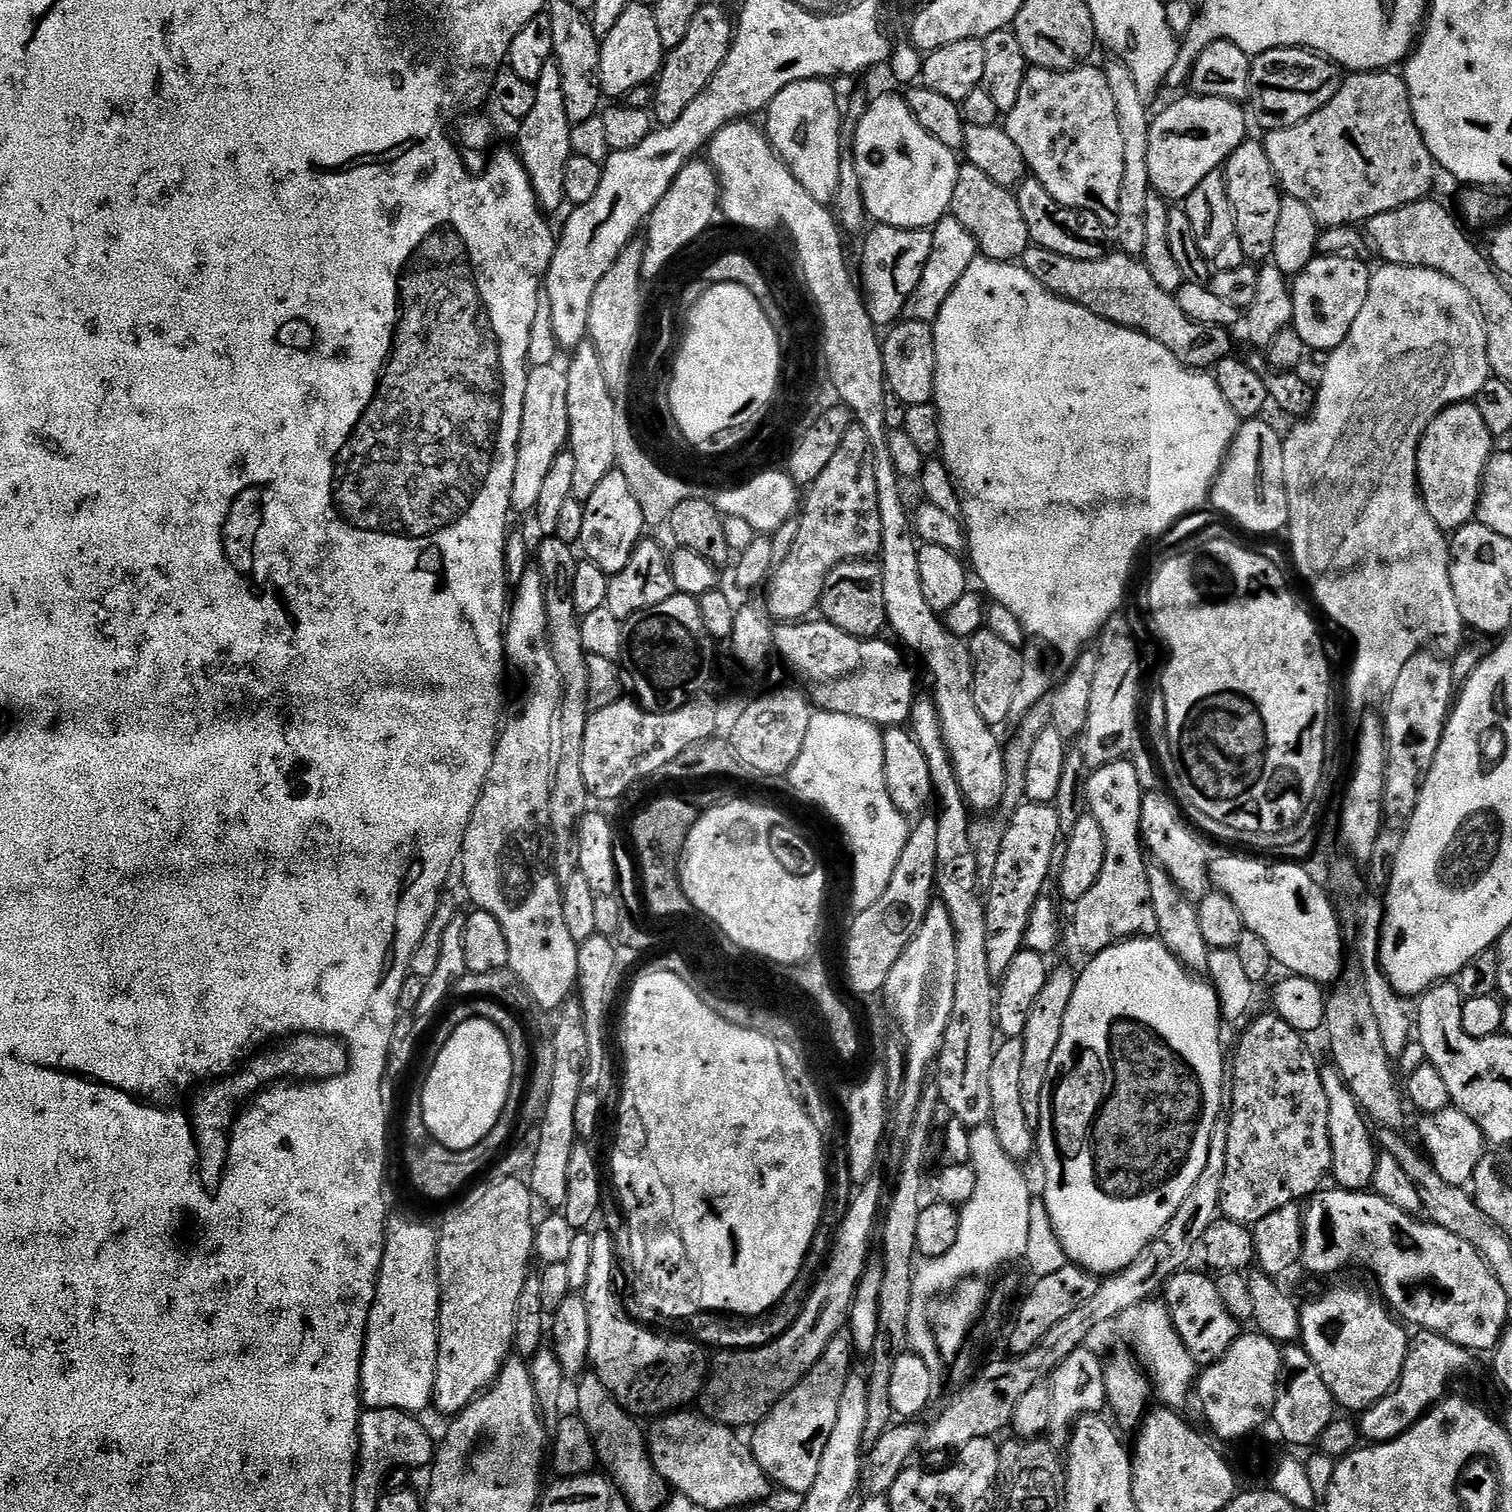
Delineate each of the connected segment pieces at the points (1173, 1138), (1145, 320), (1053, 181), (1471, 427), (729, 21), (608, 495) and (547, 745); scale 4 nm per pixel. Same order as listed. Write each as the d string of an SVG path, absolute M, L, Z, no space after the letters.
M1160 939L1122 940L1095 953L1089 960L1092 961L1085 966L1084 973L1076 976L1073 997L1066 1010L1066 1022L1062 1022L1062 1038L1058 1042L1058 1050L1054 1050L1050 1070L1046 1074L1038 1125L1038 1156L1040 1154L1040 1160L1044 1163L1042 1199L1046 1202L1050 1222L1058 1234L1058 1242L1062 1242L1062 1250L1066 1250L1069 1261L1079 1268L1107 1278L1131 1266L1138 1254L1142 1254L1152 1240L1159 1238L1170 1218L1178 1214L1178 1206L1186 1202L1186 1194L1190 1194L1194 1182L1198 1182L1202 1175L1206 1167L1206 1154L1210 1150L1210 1130L1214 1130L1214 1122L1222 1115L1220 1103L1226 1100L1226 1056L1224 1060L1224 1048L1220 1045L1222 1017L1218 994L1207 979L1185 968Z
M1029 246L1022 257L1022 267L1056 296L1073 300L1118 326L1146 334L1154 338L1154 342L1162 342L1162 346L1166 346L1166 350L1170 350L1170 354L1174 354L1174 358L1187 368L1215 369L1216 363L1233 351L1233 333L1227 328L1195 324L1186 318L1178 307L1175 295L1162 290L1162 286L1154 282L1143 259L1116 250L1097 260L1079 260L1054 254L1054 250Z
M1092 62L1065 72L1029 67L1018 102L1003 117L1002 127L1022 150L1027 171L1046 186L1050 198L1075 212L1094 214L1106 226L1115 225L1126 150L1103 67L1095 68Z
M1475 403L1451 404L1438 418L1430 422L1422 434L1416 451L1416 477L1420 483L1420 496L1430 518L1436 525L1451 534L1464 524L1473 523L1480 501L1480 483L1494 451L1494 437L1482 422Z
M701 3L698 14L694 14L694 22L686 33L686 38L682 38L680 45L667 49L660 74L654 81L656 93L652 96L650 111L657 125L676 122L689 109L694 98L698 98L706 90L718 68L726 61L733 35L734 20L732 16L728 17L727 10L716 4Z
M617 470L606 474L606 478L598 482L594 494L590 494L583 501L583 505L584 517L579 547L584 548L583 555L590 562L594 562L594 566L598 566L610 578L616 576L626 570L626 562L630 562L637 544L645 535L642 507L631 494L631 486L625 475Z
M530 570L515 585L506 613L504 651L507 663L511 667L513 664L524 679L524 701L509 720L507 717L499 733L490 774L478 798L478 806L474 806L458 864L461 869L464 867L464 888L469 898L476 903L473 905L481 912L494 914L494 918L498 918L498 926L502 926L502 934L506 934L506 946L510 946L508 968L533 997L537 1009L559 1010L573 995L578 984L578 946L574 938L570 938L566 918L562 916L561 881L550 863L550 852L548 856L544 849L544 831L547 833L550 828L548 803L552 793L552 738L558 719L562 685L558 662L548 642L544 580L539 571Z

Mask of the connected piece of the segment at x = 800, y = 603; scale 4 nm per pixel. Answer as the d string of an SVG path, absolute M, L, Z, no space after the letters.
M854 426L848 431L842 446L838 446L834 458L827 464L826 470L818 474L817 480L807 489L806 494L808 497L803 497L802 511L798 516L798 542L794 550L790 550L788 557L775 565L766 585L768 615L776 622L800 622L811 617L820 607L824 583L834 566L847 560L866 560L879 553L882 546L882 517L879 514L878 485L874 480L874 462L872 450L868 447L866 430Z

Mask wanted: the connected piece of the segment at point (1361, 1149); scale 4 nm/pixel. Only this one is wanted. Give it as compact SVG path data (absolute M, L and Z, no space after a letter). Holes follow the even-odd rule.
M1335 1066L1321 1067L1320 1077L1326 1090L1330 1106L1330 1150L1332 1151L1331 1179L1339 1187L1348 1188L1351 1192L1362 1192L1372 1187L1376 1173L1378 1144L1374 1132L1368 1129L1369 1121L1360 1110L1360 1104L1354 1098L1352 1089L1348 1088L1344 1076ZM1336 1179L1336 1180L1335 1180Z

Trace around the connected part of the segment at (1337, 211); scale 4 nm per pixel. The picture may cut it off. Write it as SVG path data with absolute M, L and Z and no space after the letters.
M1396 70L1345 75L1340 81L1338 94L1334 94L1322 110L1310 114L1310 118L1294 126L1274 128L1263 135L1266 158L1270 158L1272 172L1283 195L1298 198L1298 202L1314 214L1321 229L1360 226L1378 214L1393 212L1425 199L1431 193L1428 191L1438 173L1438 165L1418 130L1418 122L1414 122L1410 90L1403 75Z

